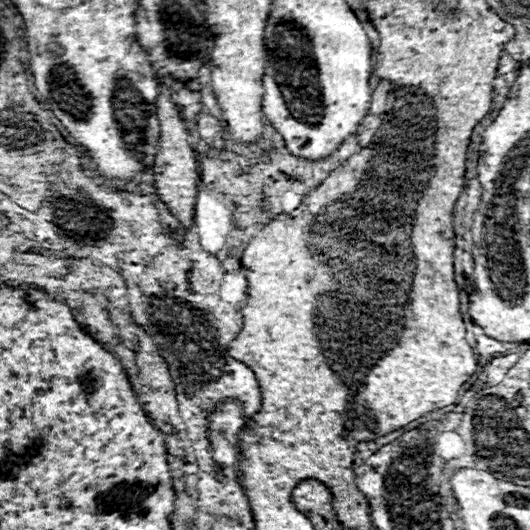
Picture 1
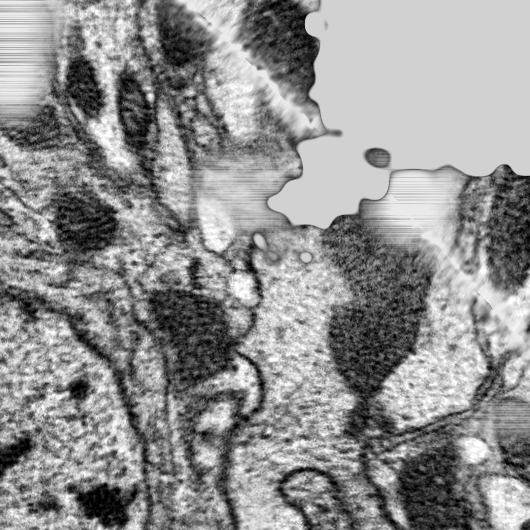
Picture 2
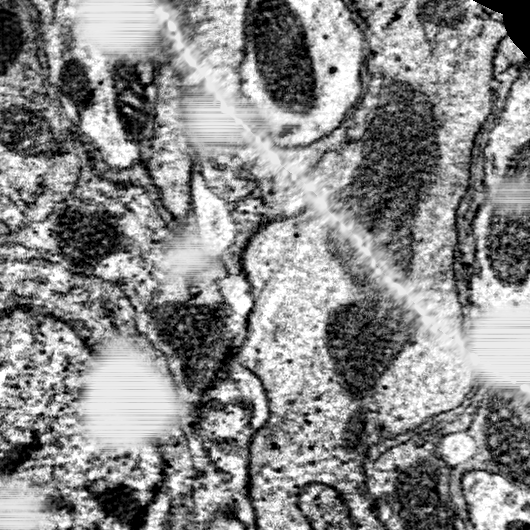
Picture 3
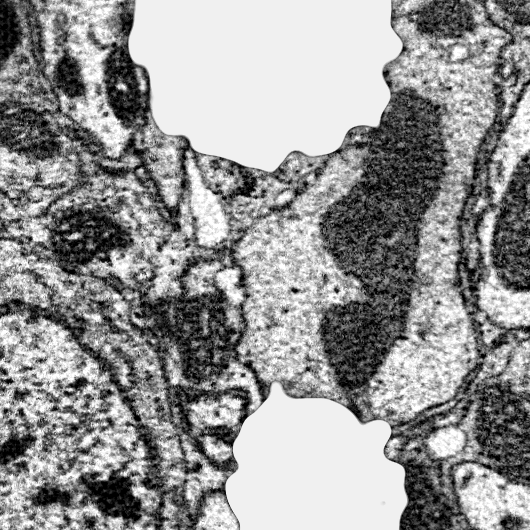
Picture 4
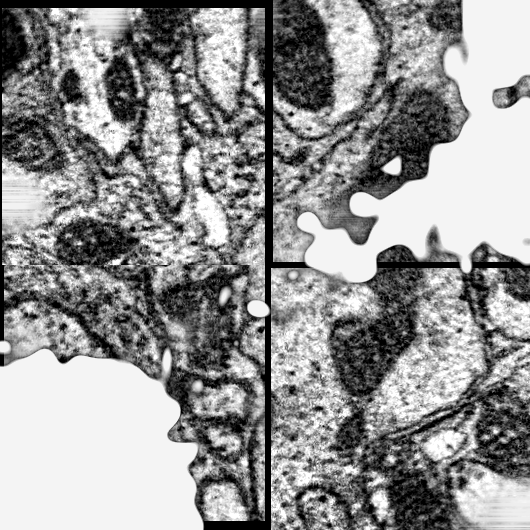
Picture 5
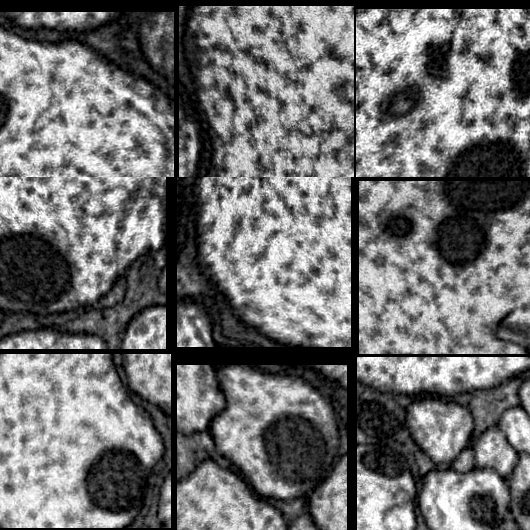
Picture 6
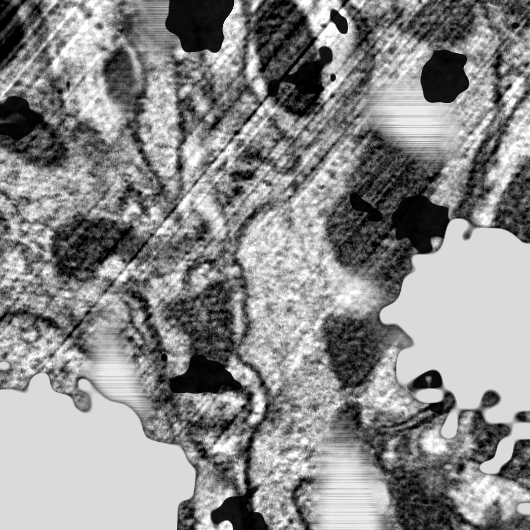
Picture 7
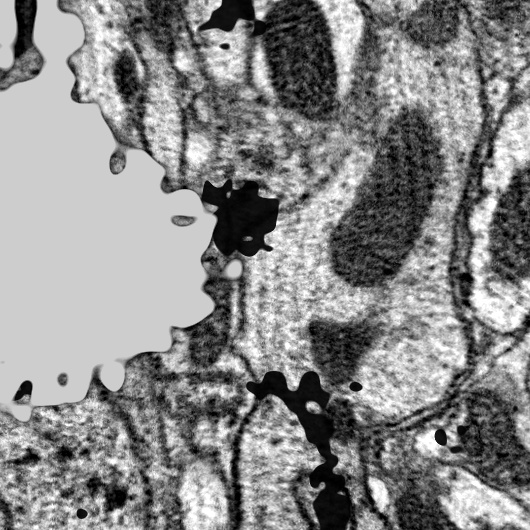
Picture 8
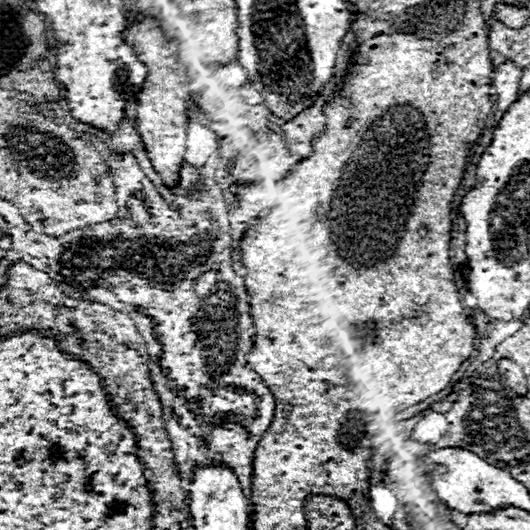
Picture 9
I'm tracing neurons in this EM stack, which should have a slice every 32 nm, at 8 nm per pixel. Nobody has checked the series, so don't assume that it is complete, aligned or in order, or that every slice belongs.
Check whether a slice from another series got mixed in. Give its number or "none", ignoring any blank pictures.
6

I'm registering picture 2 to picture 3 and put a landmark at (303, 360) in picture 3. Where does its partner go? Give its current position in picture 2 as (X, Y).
(307, 357)

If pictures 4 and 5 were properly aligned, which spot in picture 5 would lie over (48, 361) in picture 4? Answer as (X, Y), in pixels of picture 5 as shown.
(59, 349)

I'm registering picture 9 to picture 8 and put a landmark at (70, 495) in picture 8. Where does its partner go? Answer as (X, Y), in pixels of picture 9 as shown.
(59, 499)

